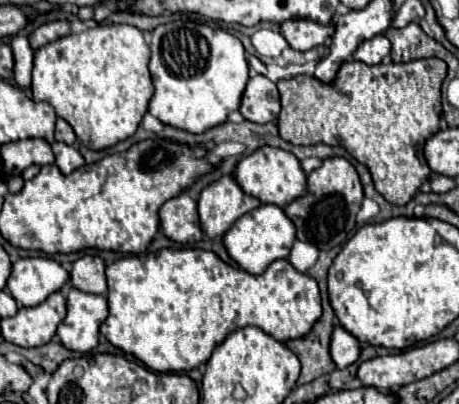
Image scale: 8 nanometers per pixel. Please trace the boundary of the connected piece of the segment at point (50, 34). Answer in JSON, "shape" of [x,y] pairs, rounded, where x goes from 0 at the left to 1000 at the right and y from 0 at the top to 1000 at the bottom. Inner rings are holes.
{"shape":[[[109,52],[109,57],[96,57],[83,72],[74,72],[61,87],[61,101],[65,101],[70,126],[83,126],[92,111],[100,111],[109,101],[122,101],[122,97],[131,97],[139,87],[153,87],[153,82],[157,82],[153,52]]]}

